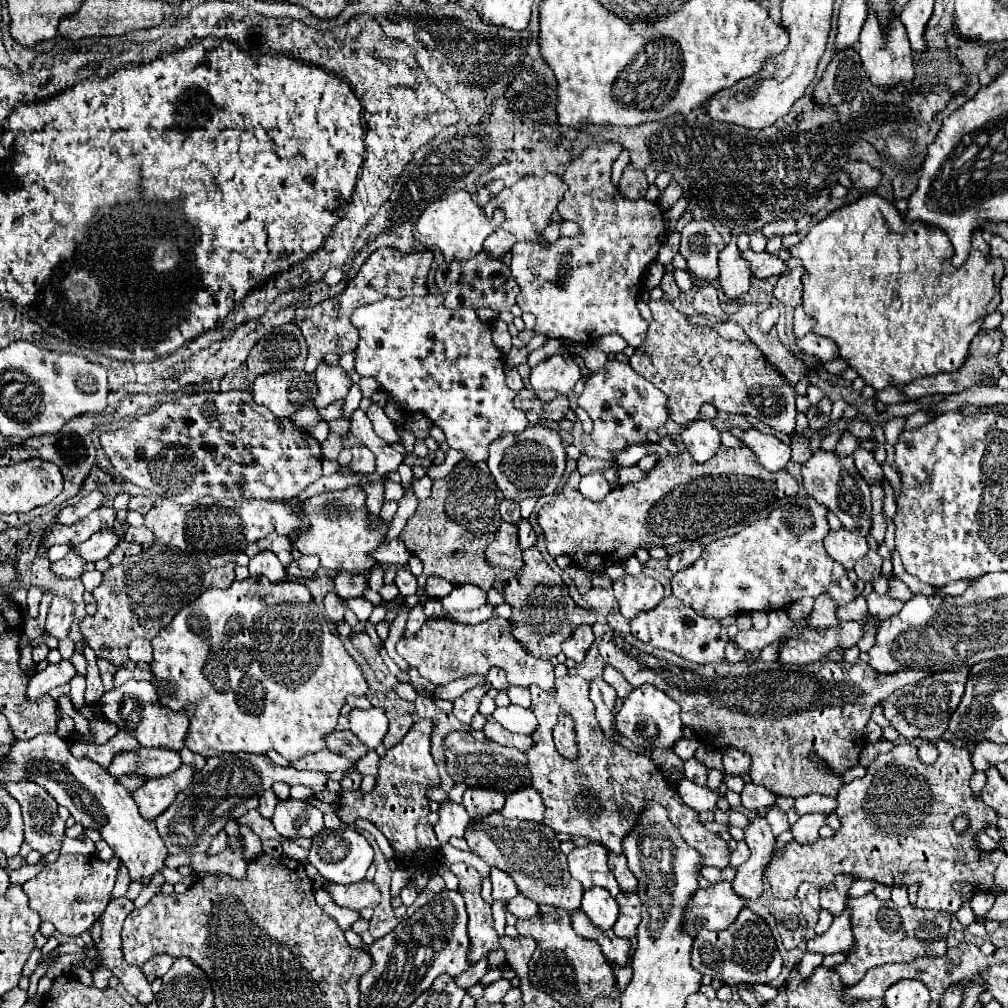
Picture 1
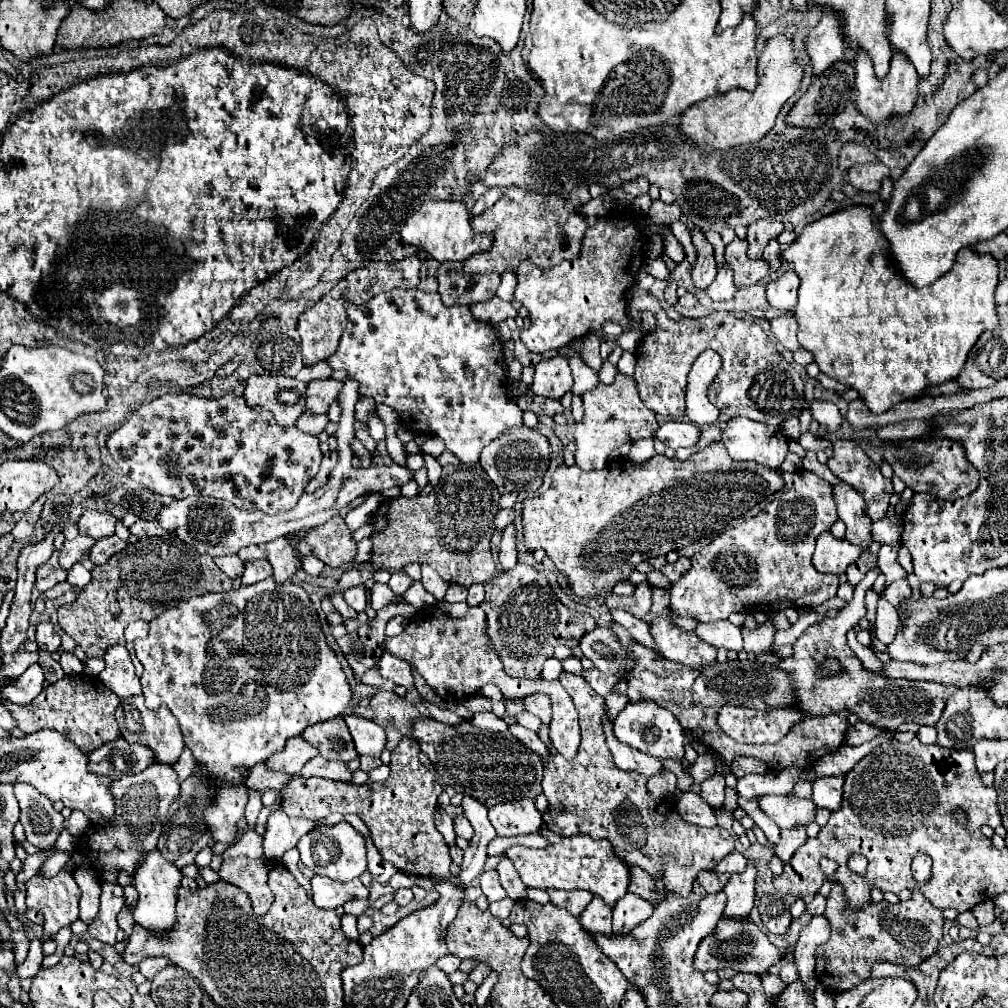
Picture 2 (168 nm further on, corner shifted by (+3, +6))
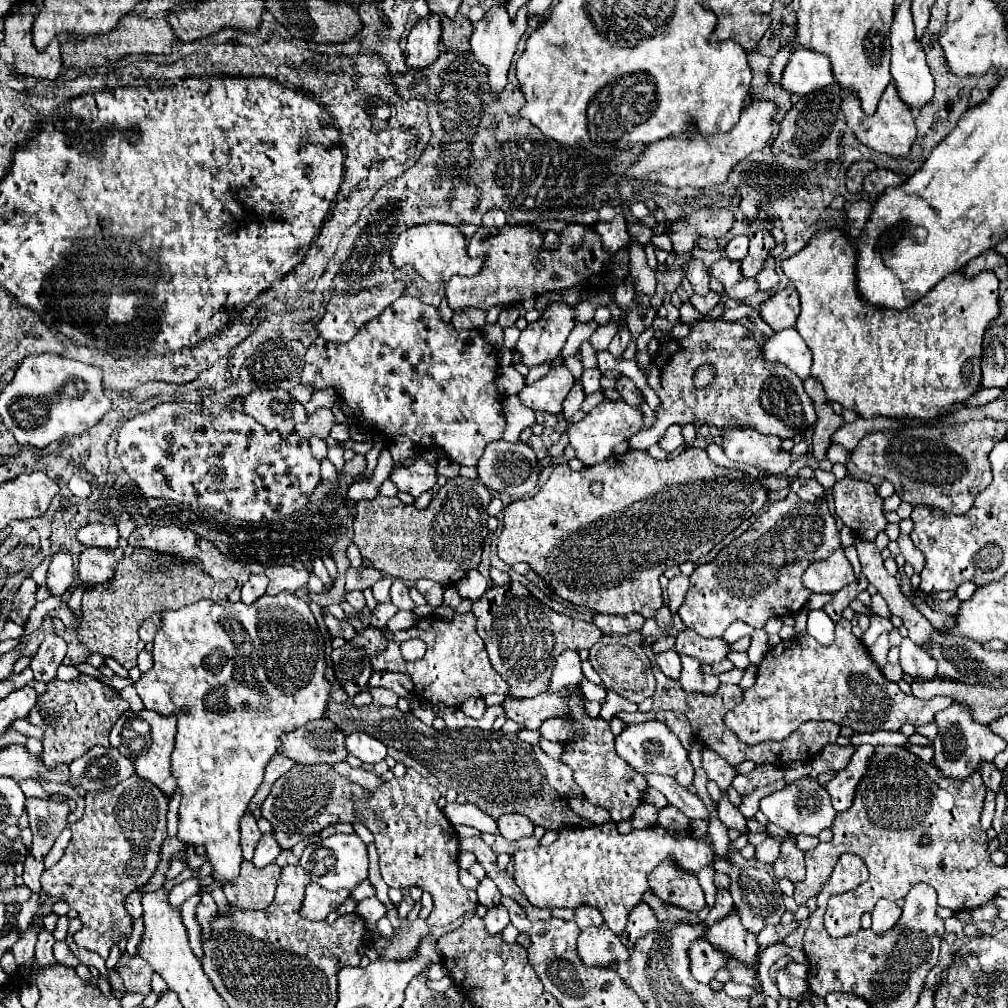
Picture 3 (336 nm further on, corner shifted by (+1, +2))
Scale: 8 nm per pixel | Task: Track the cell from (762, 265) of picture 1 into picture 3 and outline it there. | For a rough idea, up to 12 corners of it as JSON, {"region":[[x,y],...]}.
{"region":[[717,260],[709,276],[733,300],[757,292],[757,282],[741,274],[739,262]]}

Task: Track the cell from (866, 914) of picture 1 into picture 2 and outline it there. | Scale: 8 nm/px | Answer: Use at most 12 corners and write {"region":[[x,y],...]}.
{"region":[[917,890],[851,908],[827,896],[831,940],[815,974],[855,988],[875,962],[917,966],[939,946],[943,912]]}

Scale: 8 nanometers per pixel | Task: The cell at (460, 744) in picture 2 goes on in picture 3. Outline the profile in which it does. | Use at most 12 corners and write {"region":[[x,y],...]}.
{"region":[[329,700],[325,718],[369,732],[431,785],[493,820],[593,826],[547,784],[517,734],[439,732],[411,712]]}

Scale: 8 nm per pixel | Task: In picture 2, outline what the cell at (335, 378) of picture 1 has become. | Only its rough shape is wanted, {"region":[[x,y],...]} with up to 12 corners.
{"region":[[313,380],[307,386],[307,410],[327,414],[341,380]]}

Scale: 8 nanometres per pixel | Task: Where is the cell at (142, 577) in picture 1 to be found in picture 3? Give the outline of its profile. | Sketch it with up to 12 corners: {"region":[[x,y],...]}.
{"region":[[137,548],[115,578],[83,592],[77,638],[125,670],[153,612],[203,598],[233,580]]}

